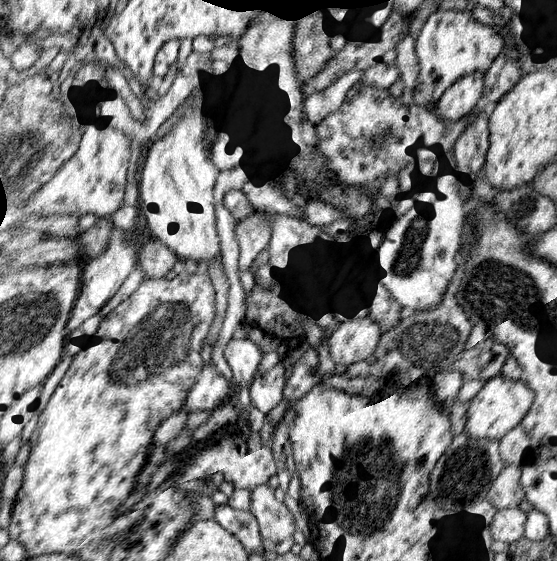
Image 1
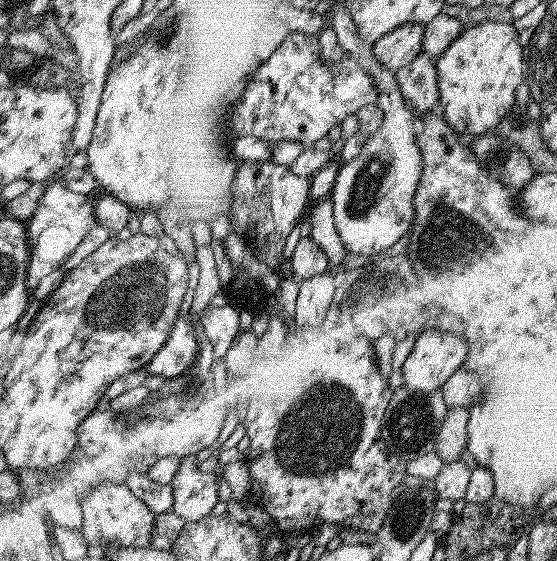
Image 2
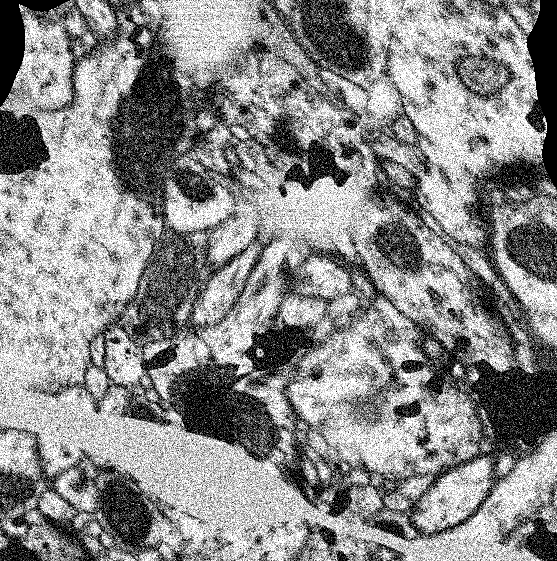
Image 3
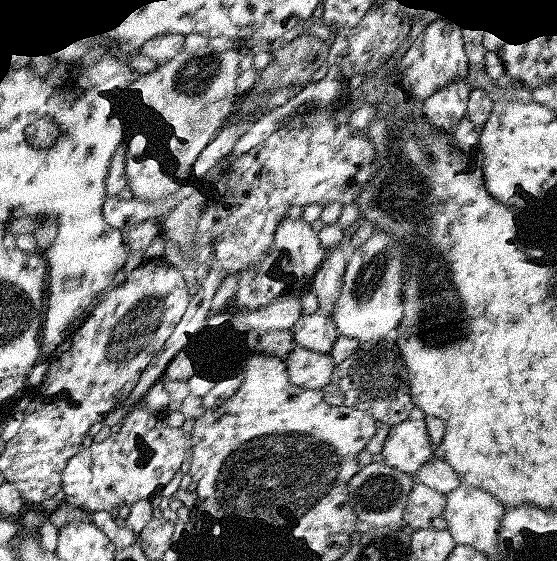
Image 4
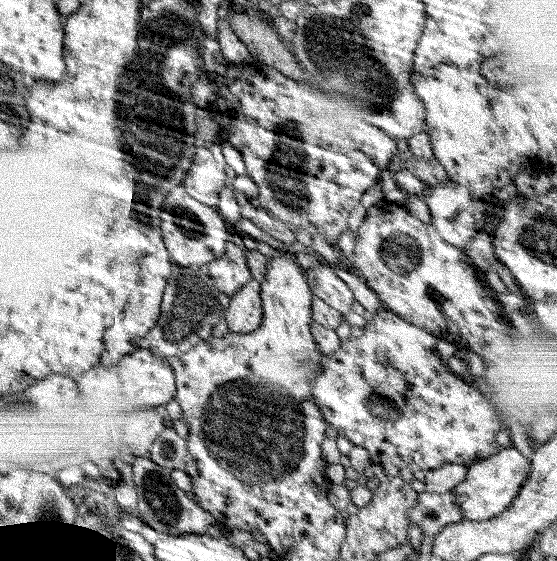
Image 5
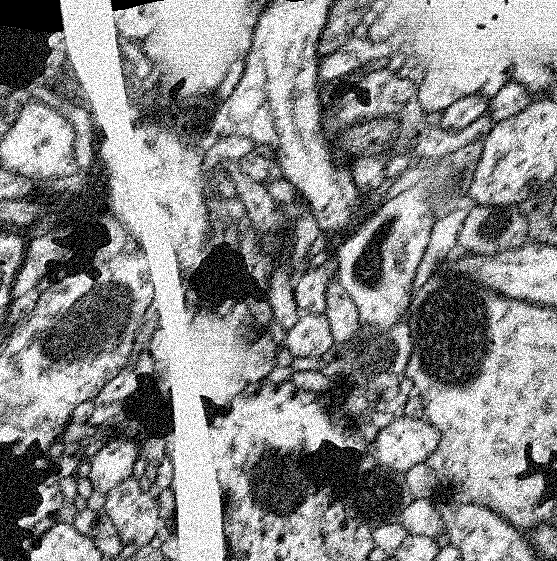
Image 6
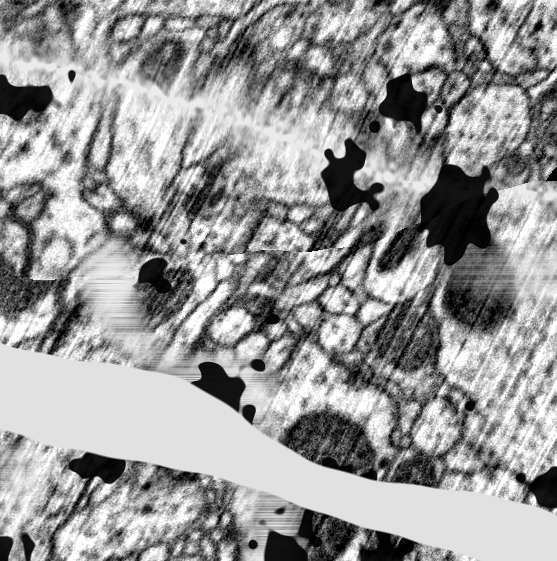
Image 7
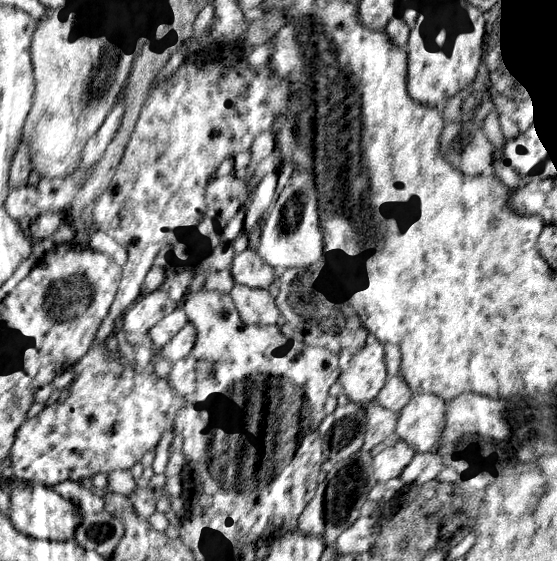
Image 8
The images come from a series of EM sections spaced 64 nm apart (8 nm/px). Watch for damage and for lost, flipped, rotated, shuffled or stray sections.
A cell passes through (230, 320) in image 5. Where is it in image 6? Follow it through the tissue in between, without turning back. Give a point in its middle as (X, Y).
(310, 338)

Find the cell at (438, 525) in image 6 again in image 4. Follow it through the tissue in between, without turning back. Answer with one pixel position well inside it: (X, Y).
(427, 502)

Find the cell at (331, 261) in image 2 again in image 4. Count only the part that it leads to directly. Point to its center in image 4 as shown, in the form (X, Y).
(328, 286)

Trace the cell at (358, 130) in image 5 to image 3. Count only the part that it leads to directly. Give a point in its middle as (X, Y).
(353, 98)

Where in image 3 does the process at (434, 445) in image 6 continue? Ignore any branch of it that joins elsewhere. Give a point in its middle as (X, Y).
(123, 361)

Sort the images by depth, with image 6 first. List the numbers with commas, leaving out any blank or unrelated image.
6, 1, 2, 7, 4, 8, 3, 5

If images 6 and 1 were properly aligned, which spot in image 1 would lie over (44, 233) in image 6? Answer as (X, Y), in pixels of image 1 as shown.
(97, 266)

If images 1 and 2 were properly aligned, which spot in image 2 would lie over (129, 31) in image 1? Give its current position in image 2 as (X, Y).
(74, 0)

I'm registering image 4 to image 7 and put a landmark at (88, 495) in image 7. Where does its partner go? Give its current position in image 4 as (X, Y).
(93, 439)

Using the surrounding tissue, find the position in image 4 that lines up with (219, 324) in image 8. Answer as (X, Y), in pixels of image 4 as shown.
(256, 382)

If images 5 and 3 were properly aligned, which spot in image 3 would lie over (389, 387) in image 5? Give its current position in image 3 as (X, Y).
(371, 378)

